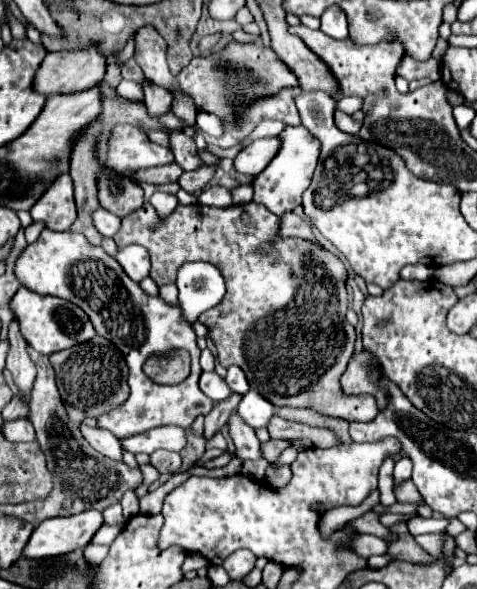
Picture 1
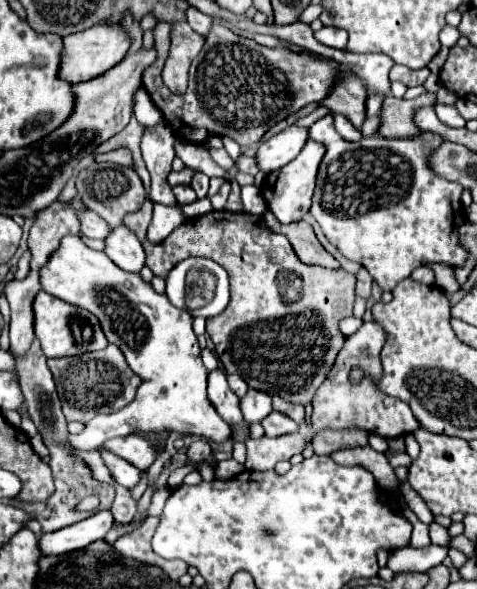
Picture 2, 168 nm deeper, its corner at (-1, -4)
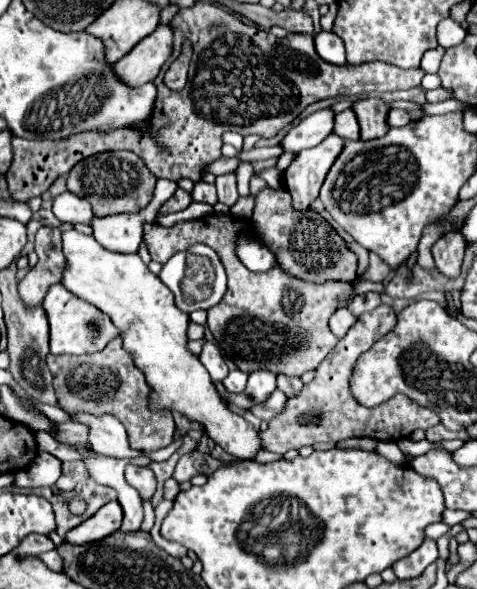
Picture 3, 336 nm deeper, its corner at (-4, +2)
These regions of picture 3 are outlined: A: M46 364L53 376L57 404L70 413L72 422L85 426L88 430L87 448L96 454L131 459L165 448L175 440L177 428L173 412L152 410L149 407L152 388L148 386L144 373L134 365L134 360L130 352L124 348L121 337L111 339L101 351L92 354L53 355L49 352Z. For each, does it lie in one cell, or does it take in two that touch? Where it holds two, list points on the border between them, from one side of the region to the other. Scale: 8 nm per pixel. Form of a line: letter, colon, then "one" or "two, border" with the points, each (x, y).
A: two, border (70, 413), (90, 411), (94, 414), (113, 414), (124, 427), (128, 445), (143, 454)

